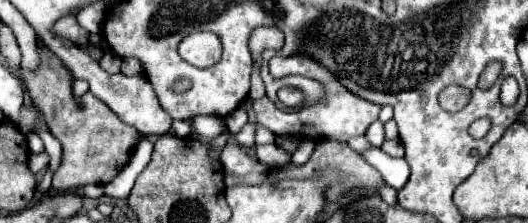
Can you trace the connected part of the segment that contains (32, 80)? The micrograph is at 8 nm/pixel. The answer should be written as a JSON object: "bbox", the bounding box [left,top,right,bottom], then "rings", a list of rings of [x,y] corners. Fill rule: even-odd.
{"bbox":[22,49,138,193],"rings":[[[40,49],[42,69],[40,73],[22,71],[22,81],[28,87],[34,107],[42,113],[50,127],[50,133],[62,143],[64,159],[60,169],[52,177],[52,185],[58,193],[72,193],[84,185],[106,185],[110,183],[122,167],[130,161],[134,145],[138,141],[138,131],[122,123],[110,107],[96,99],[90,91],[82,99],[72,95],[72,75],[62,67],[60,59],[48,55]]]}

